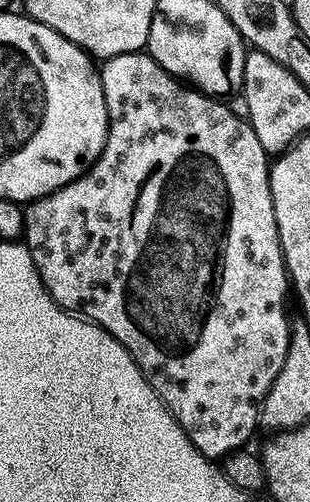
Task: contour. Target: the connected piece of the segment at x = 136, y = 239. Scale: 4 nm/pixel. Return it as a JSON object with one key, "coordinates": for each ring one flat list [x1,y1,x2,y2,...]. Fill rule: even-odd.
{"coordinates":[[137,52,129,54,114,55,107,59,99,67,100,83,102,84,102,92,106,100,106,112,108,113,108,135,106,136,106,144,102,148,102,152,98,156,98,160,88,169,83,176,75,178,70,184,63,186,61,190,50,192,46,196,36,198,33,202,27,203,23,207,24,212,24,231,23,241,28,247,30,256,34,260,34,264,38,268,38,276,42,280,42,284,48,289,48,294,56,301,62,309,74,314,79,314,88,319,89,322,95,322,97,326,102,327,106,332,110,332,110,336,114,336,114,340,118,340,118,344,122,344,122,348,126,348,126,352,130,352,130,356,138,364,138,368,146,376,146,380,154,388,154,392,158,392,158,396,166,404,166,408,174,416,174,420,178,420,178,424,182,428,182,432,186,432,186,436,194,444,194,448,198,448,198,452,202,452,202,456,213,460,223,460,226,455,231,454,234,450,239,450,245,445,244,442,251,436,255,430,258,430,260,420,260,407,264,404,264,394,270,392,271,385,274,384,275,377,282,369,284,359,286,359,287,346,290,344,292,331,290,329,290,321,288,322,288,310,284,307,284,297,290,294,290,279,284,264,284,253,280,247,280,237,278,236,278,224,274,216,274,204,272,203,272,193,270,192,270,180,268,172,270,169,270,155,262,148,262,144,258,144,258,136,254,136,254,128,243,117,240,118,227,105,227,101,218,98,209,98,207,94,201,94,199,90,175,79,172,75,158,65,152,55,147,52]]}

